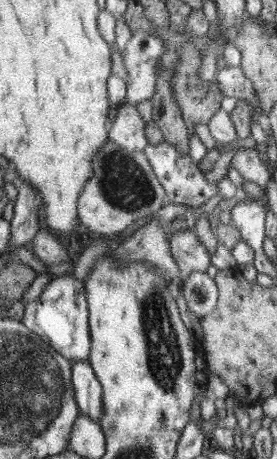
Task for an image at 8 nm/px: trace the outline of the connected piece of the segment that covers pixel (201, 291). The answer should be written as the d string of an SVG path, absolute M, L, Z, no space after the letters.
M192 270L184 281L183 294L188 307L199 318L212 314L216 309L216 301L219 301L216 283L206 272Z

